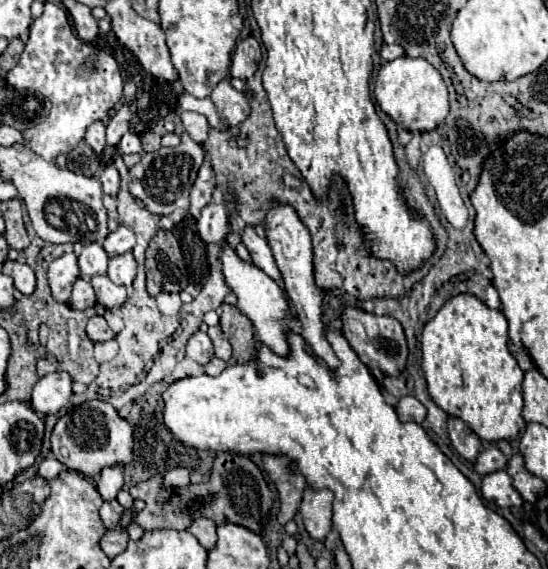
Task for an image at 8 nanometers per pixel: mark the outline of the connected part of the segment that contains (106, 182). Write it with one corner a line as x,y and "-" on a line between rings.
114,164
106,166
100,174
100,182
102,182
102,190
104,194
110,194
110,196
116,196
118,194
118,188
120,188
120,176
118,176
118,170

